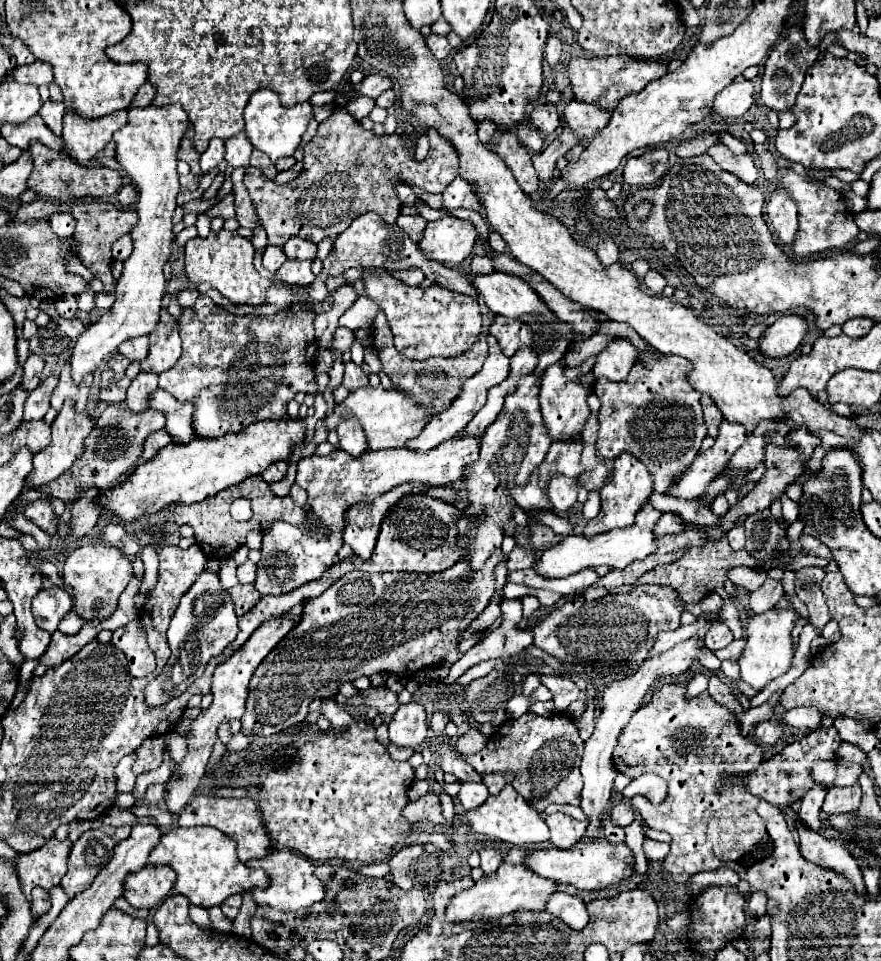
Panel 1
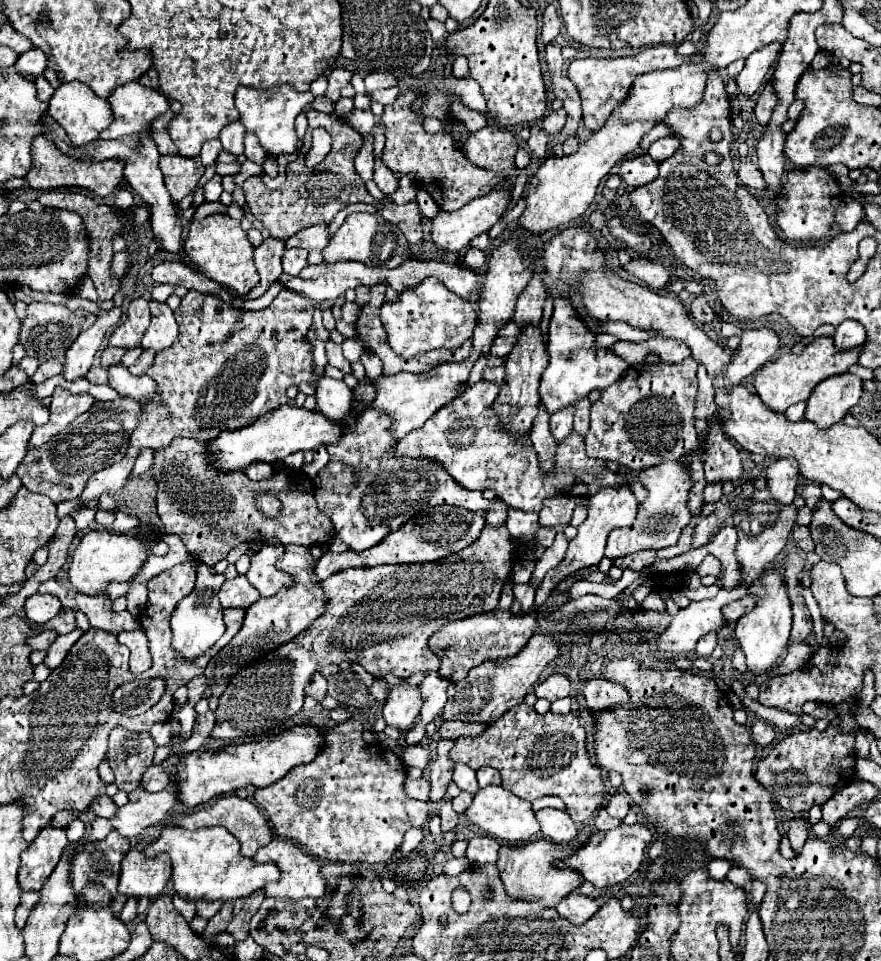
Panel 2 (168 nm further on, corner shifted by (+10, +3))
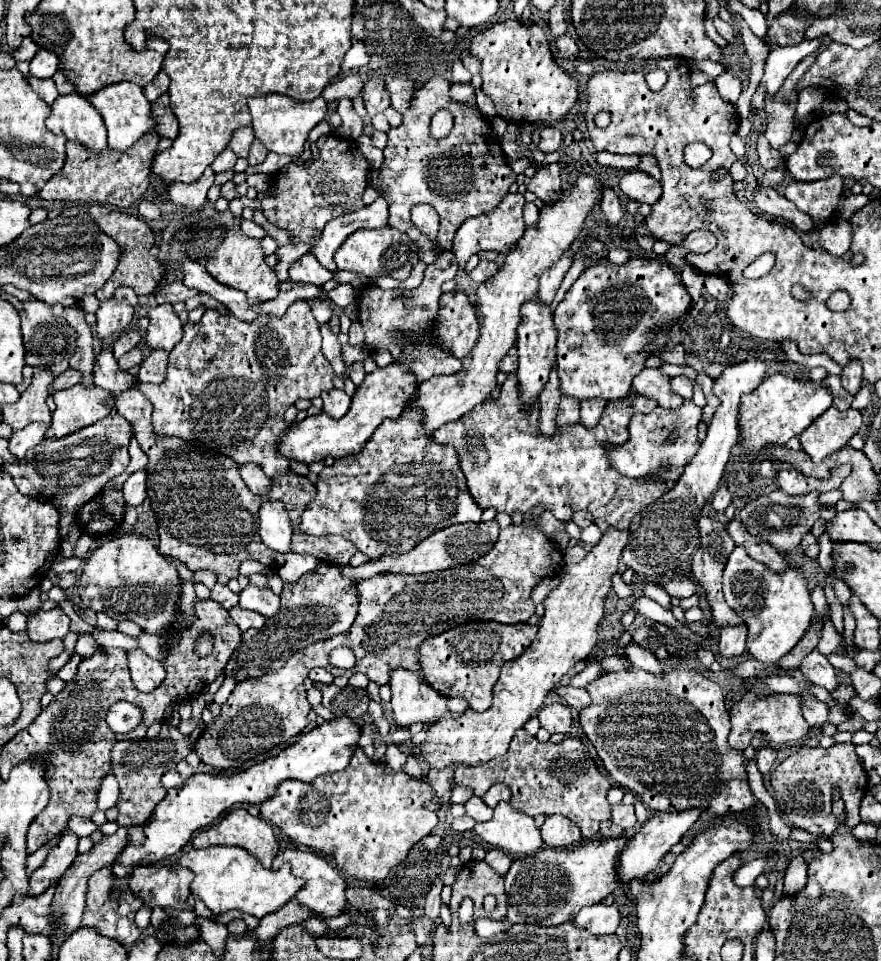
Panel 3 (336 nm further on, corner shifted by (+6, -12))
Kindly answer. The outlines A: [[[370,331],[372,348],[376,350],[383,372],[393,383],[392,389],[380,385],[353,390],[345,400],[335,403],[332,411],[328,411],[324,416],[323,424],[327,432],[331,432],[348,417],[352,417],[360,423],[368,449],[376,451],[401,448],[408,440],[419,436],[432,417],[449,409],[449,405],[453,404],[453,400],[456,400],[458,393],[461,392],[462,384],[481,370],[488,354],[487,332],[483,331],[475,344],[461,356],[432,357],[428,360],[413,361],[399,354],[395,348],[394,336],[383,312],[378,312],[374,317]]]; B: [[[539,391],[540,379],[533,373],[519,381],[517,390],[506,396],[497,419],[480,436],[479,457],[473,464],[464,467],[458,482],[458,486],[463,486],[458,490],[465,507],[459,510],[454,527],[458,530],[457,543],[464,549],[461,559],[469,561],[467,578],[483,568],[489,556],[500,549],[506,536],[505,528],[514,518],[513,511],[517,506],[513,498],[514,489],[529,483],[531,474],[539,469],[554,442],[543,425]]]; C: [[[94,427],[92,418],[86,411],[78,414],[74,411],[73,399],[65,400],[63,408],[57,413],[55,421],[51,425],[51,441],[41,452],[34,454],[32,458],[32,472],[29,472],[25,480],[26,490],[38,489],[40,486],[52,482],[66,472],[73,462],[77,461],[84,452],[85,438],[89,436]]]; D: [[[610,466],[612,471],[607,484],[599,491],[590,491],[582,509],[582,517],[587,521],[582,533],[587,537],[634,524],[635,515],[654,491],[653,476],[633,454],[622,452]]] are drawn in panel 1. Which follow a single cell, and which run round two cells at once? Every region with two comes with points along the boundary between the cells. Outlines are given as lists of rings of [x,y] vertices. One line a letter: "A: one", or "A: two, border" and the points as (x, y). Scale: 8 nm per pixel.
A: two, border (392, 389), (400, 389), (406, 392), (421, 407), (425, 408), (431, 417)
B: one
C: one
D: two, border (599, 491), (599, 510), (587, 521)

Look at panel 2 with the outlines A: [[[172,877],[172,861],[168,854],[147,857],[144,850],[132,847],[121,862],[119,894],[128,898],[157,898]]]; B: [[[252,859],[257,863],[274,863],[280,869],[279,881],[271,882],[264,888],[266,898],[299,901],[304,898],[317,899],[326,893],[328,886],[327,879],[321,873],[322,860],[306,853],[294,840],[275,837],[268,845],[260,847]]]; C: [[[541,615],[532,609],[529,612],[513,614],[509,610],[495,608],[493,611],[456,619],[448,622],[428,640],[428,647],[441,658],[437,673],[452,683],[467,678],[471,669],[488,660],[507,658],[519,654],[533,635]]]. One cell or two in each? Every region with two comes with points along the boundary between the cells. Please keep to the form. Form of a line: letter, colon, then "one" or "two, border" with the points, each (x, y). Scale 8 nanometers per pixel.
A: one
B: one
C: one

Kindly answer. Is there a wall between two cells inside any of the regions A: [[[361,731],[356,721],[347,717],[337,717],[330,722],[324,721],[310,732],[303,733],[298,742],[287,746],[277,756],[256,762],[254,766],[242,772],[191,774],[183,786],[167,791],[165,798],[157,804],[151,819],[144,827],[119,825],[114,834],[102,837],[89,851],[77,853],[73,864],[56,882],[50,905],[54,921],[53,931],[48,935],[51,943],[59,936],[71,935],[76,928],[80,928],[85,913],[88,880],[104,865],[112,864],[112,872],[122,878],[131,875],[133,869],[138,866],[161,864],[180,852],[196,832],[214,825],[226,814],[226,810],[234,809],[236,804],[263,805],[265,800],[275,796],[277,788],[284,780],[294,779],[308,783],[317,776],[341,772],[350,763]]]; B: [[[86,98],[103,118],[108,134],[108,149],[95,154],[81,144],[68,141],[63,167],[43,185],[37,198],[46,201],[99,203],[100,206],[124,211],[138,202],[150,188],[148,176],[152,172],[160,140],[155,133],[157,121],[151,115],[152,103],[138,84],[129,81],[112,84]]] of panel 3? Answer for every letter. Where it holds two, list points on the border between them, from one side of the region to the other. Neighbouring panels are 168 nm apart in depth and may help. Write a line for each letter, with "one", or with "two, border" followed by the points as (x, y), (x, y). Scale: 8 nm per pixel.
A: two, border (130, 827), (127, 844), (112, 864)
B: two, border (154, 131), (145, 132), (122, 151), (112, 148), (108, 149)

